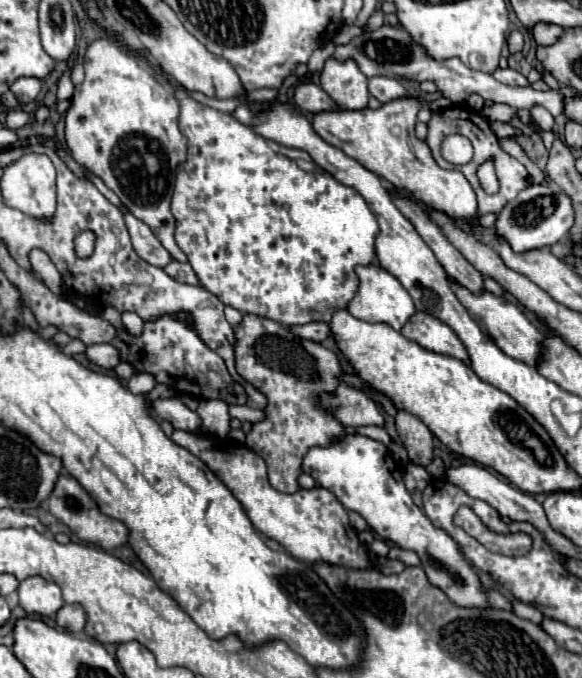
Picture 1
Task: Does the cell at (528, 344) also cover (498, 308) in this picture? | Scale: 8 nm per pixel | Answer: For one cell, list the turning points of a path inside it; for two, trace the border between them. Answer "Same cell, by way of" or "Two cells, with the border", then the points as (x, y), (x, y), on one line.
Same cell, by way of (505, 328)

